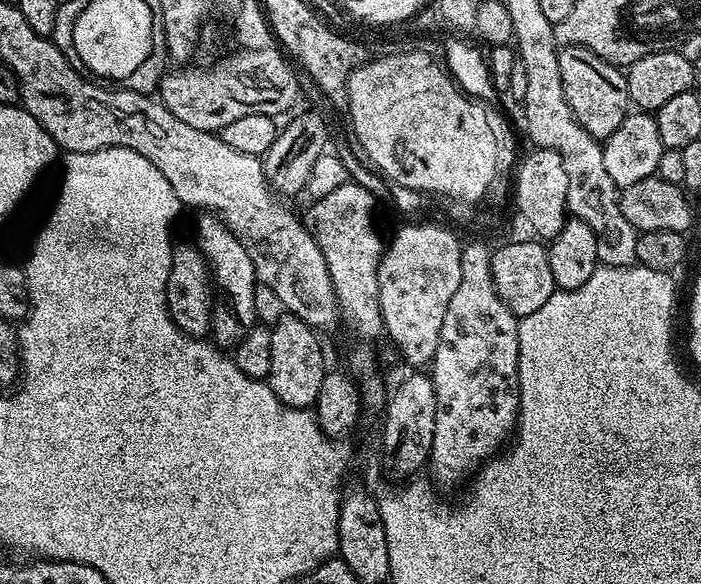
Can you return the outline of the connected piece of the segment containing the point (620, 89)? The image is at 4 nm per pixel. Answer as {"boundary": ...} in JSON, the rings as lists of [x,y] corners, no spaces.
{"boundary":[[[582,46],[561,47],[558,51],[558,70],[562,70],[562,90],[566,90],[566,102],[570,102],[570,110],[576,121],[594,139],[601,142],[607,140],[610,134],[614,134],[614,130],[618,130],[618,126],[622,126],[622,122],[628,117],[630,111],[625,73],[617,65],[598,58],[598,54]]]}

